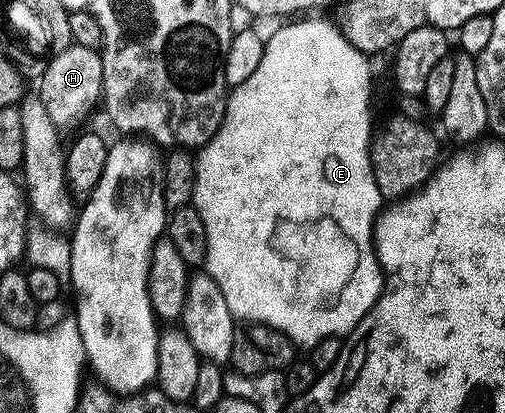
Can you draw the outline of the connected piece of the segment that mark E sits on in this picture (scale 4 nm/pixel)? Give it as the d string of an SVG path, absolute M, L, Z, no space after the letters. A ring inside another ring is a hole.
M299 20L288 21L291 22L288 26L281 27L272 38L266 39L257 72L253 72L253 76L249 76L245 84L230 91L231 98L226 99L227 110L223 113L217 132L197 154L193 205L201 220L205 220L206 273L211 274L217 280L221 292L225 292L225 304L229 304L232 316L247 324L259 322L263 326L271 326L291 339L296 347L310 348L326 338L344 336L347 333L350 335L375 305L385 279L379 269L379 260L375 257L373 237L375 220L381 210L381 195L371 167L373 125L371 126L371 66L367 63L370 62L368 55L362 54L343 35L338 25L295 21Z

